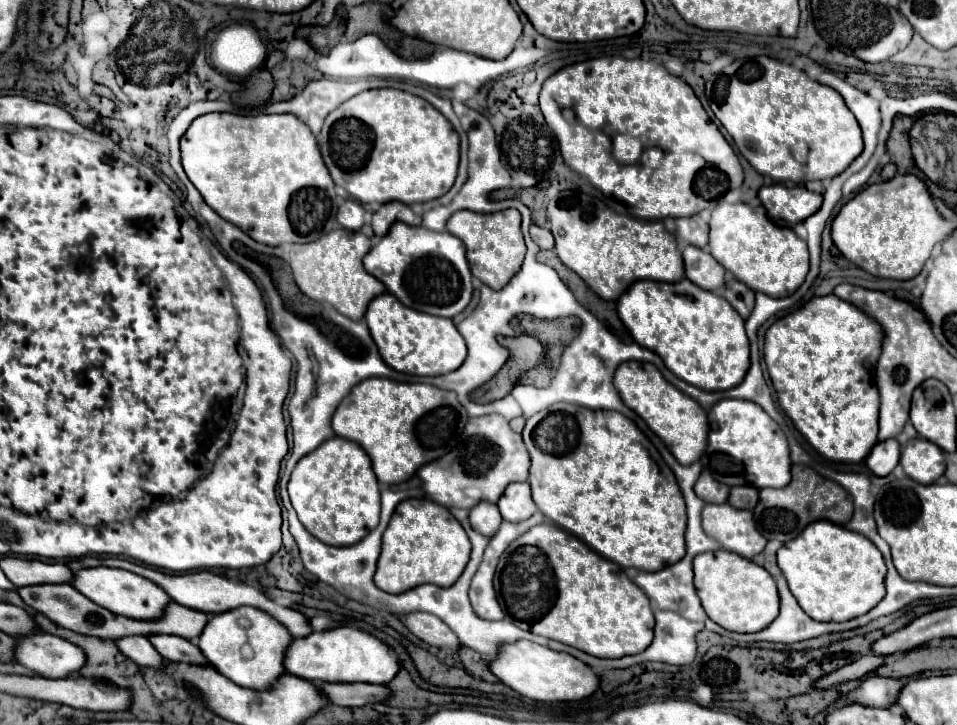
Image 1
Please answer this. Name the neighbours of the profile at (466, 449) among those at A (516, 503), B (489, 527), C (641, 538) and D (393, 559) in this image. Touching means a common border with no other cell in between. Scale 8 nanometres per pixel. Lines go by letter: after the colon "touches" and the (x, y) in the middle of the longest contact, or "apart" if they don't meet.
A: touches (507, 486)
B: touches (480, 502)
C: touches (524, 442)
D: touches (438, 503)

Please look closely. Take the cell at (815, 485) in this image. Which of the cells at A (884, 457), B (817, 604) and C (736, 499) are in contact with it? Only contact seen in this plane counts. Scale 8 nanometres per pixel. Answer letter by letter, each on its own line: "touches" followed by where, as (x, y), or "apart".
A: apart
B: touches (810, 523)
C: touches (757, 502)

